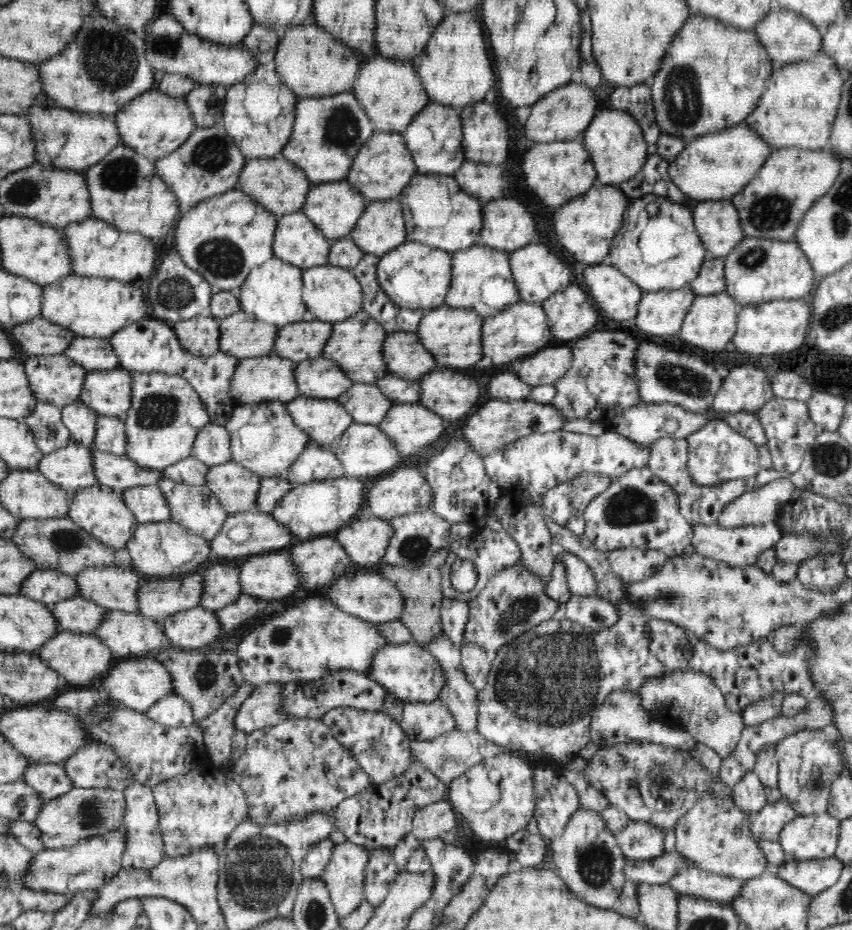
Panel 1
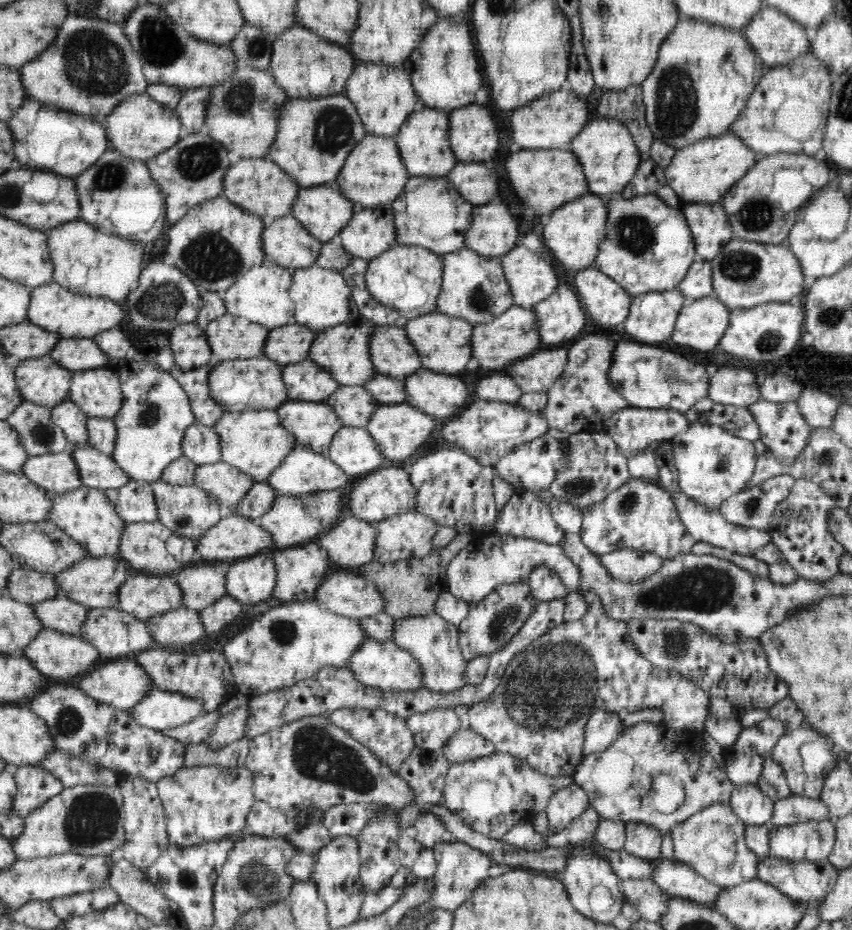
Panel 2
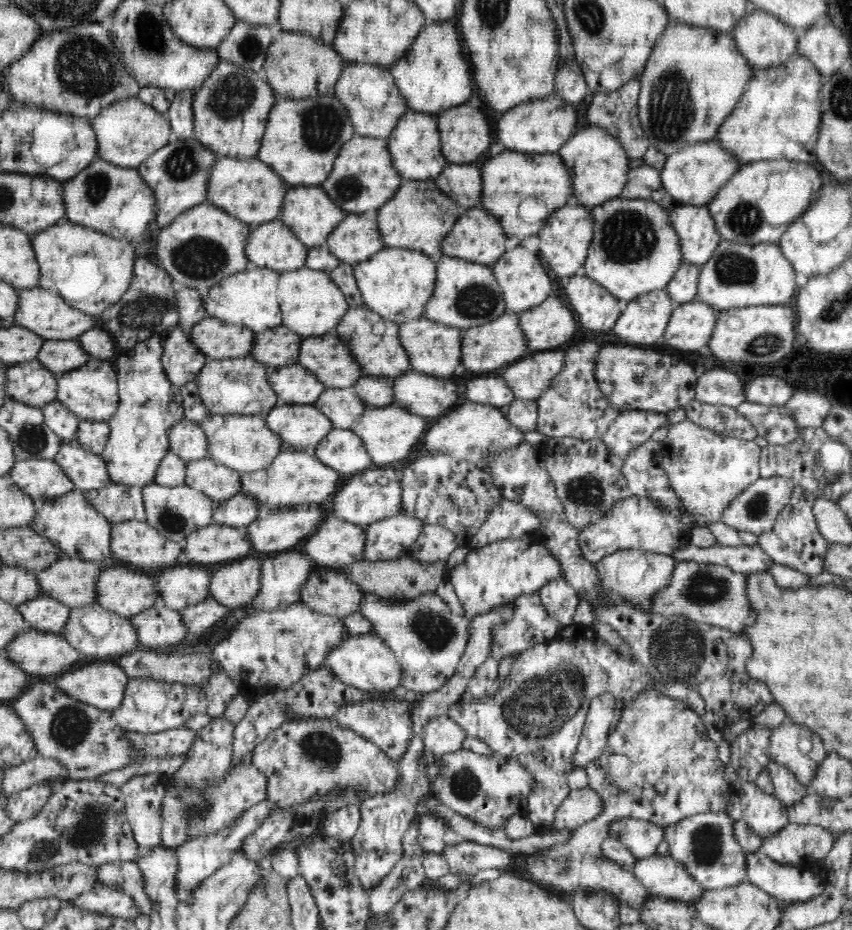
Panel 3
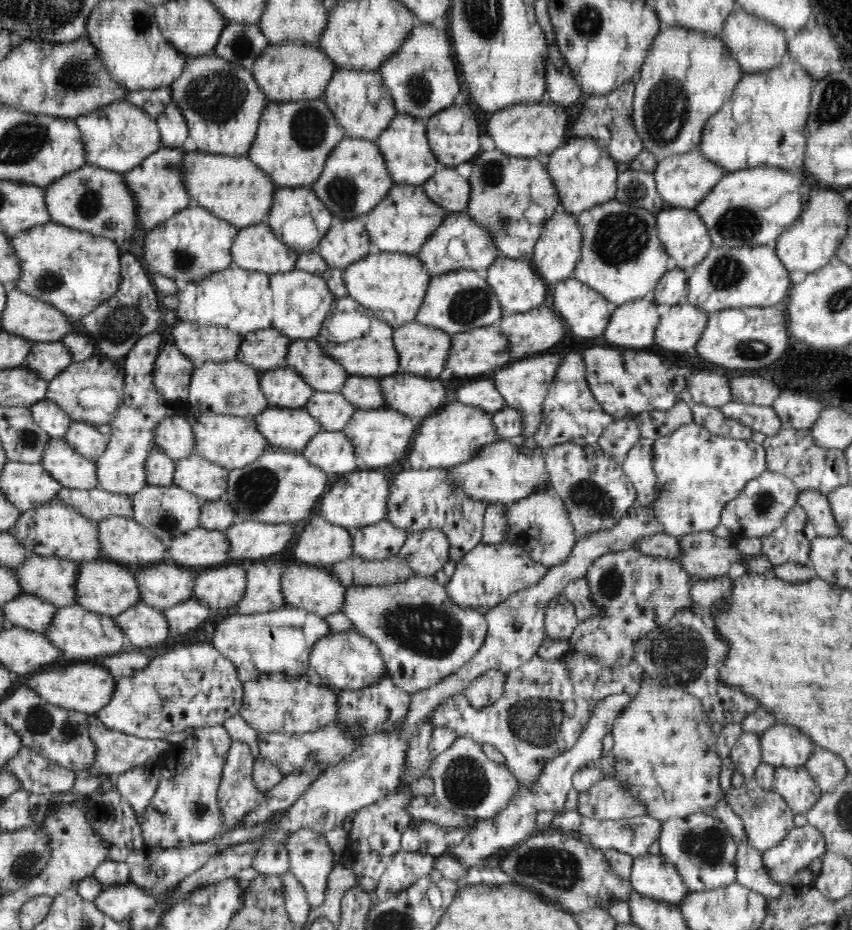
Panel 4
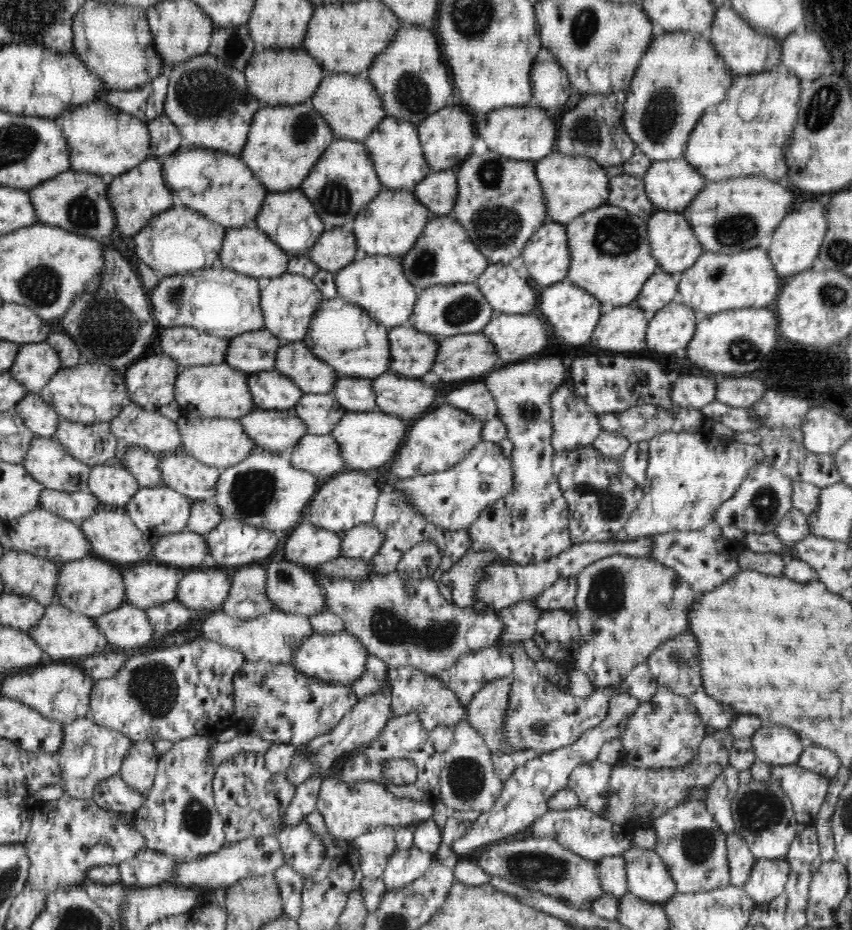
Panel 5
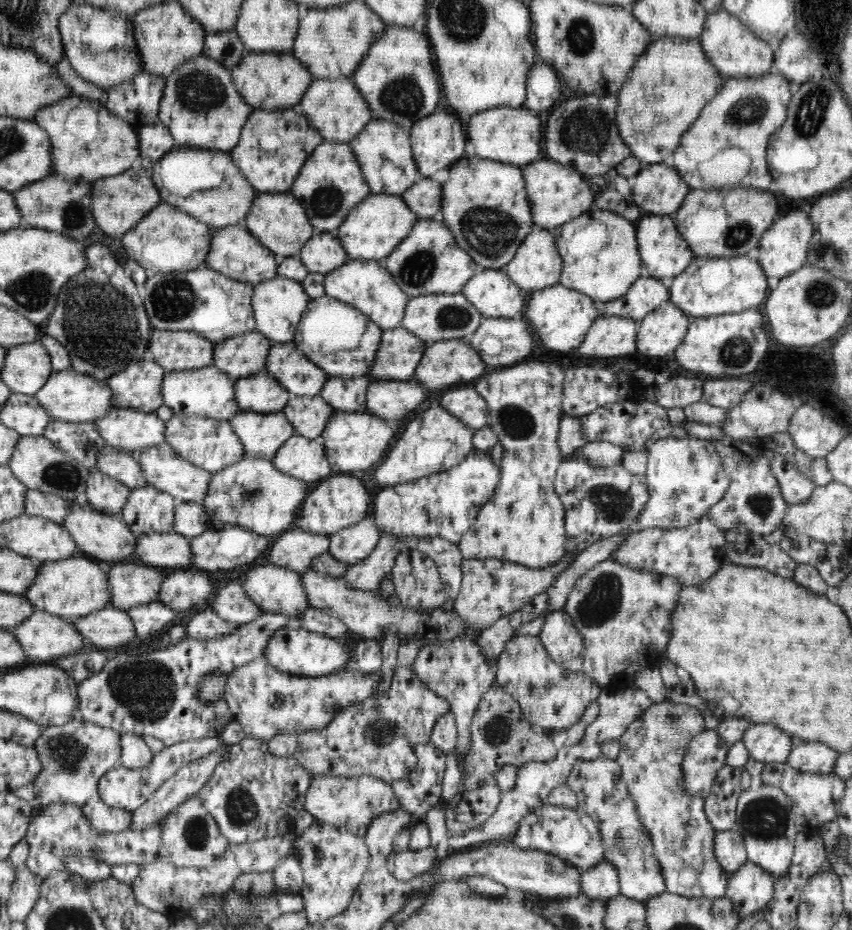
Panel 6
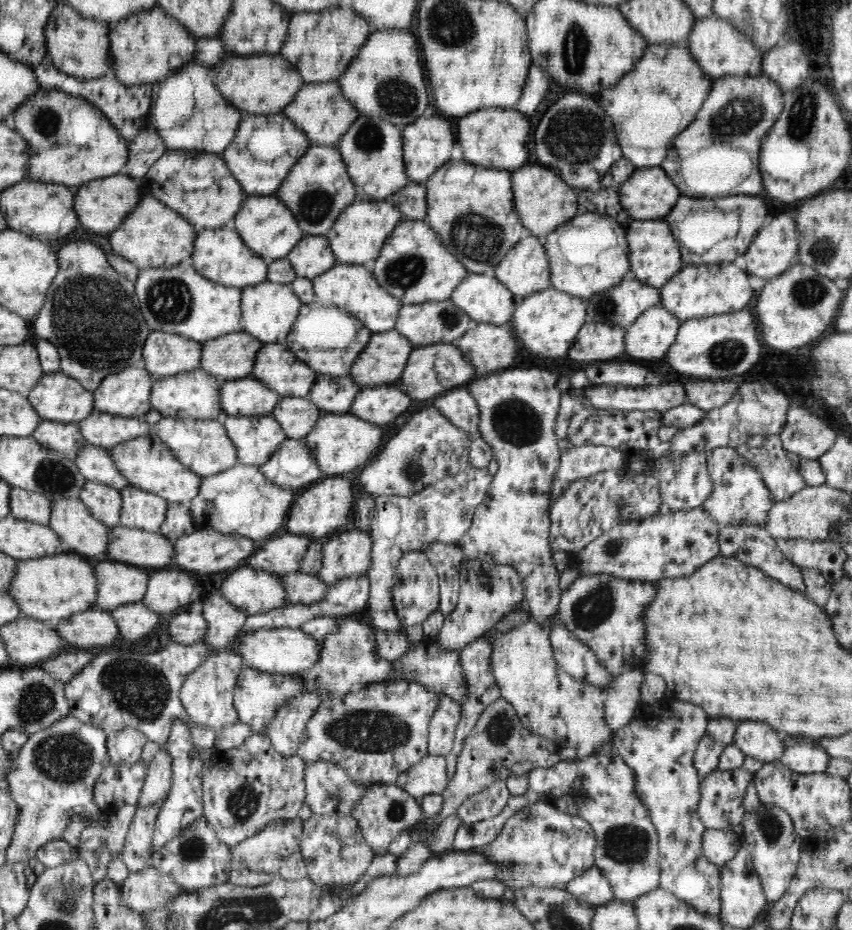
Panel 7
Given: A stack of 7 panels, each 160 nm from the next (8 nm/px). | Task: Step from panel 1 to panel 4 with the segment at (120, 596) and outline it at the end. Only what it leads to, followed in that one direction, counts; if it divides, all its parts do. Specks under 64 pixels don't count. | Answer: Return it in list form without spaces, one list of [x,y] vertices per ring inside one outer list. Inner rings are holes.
[[[32,554],[15,572],[23,593],[38,596],[41,600],[62,608],[78,604],[75,587],[78,581],[79,566],[80,564],[66,558],[42,557]]]

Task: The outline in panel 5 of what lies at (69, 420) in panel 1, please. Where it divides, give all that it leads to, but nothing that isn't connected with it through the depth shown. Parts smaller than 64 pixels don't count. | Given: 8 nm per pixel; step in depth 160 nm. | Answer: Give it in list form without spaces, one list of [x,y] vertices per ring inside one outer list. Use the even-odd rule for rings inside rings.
[[[28,392],[14,407],[22,422],[38,437],[54,437],[58,422],[62,419],[42,396]]]

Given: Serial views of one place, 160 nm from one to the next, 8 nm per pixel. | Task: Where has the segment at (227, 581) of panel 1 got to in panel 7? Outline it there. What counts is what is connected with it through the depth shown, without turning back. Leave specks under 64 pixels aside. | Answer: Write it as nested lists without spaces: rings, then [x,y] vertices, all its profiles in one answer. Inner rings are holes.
[[[110,560],[96,562],[94,566],[98,582],[95,608],[112,611],[144,599],[149,582],[146,570]]]

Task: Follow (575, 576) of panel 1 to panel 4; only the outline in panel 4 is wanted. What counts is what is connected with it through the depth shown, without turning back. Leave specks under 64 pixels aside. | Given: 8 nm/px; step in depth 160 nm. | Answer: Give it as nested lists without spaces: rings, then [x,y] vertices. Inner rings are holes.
[[[502,542],[496,545],[478,544],[459,560],[451,580],[445,585],[447,596],[461,607],[468,607],[486,614],[488,610],[506,601],[516,592],[537,586],[548,567],[535,562],[522,548]]]

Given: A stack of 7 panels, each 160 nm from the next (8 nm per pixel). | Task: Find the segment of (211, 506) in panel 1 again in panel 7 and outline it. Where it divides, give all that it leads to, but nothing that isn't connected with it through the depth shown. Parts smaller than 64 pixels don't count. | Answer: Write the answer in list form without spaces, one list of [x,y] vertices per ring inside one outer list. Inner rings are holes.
[[[134,486],[122,489],[120,494],[122,510],[119,525],[159,533],[169,505],[167,500]]]

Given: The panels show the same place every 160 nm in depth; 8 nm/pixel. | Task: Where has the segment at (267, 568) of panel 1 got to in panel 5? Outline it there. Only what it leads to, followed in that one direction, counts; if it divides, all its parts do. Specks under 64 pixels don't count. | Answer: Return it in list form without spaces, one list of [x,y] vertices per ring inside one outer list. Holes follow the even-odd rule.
[[[184,570],[176,601],[189,609],[220,610],[229,598],[231,577],[223,570]]]

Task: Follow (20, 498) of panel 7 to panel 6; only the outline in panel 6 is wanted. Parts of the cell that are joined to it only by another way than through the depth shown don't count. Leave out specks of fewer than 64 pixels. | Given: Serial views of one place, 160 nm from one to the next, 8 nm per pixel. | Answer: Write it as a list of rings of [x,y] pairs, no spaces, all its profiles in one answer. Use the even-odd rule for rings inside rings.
[[[28,489],[26,492],[24,512],[30,516],[50,519],[50,522],[62,526],[66,520],[66,516],[70,513],[70,504],[72,504],[70,499]]]

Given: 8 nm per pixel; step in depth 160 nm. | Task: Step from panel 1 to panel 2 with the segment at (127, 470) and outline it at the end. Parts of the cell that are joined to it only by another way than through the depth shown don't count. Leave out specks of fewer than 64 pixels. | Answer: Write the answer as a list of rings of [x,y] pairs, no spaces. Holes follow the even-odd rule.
[[[92,446],[72,448],[72,455],[78,465],[82,484],[90,488],[107,491],[122,488],[131,481],[112,455],[104,454]]]

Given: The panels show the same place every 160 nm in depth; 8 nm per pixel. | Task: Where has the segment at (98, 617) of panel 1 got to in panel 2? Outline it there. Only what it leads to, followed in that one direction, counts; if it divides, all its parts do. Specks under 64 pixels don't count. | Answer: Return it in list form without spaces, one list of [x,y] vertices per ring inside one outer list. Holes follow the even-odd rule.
[[[63,595],[32,605],[32,609],[38,620],[42,621],[43,628],[68,635],[80,633],[88,614],[87,607]]]

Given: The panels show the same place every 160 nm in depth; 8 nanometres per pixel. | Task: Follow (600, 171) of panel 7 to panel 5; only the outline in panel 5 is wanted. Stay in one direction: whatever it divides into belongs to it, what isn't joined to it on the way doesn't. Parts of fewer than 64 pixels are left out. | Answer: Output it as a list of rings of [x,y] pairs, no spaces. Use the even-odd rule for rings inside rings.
[[[626,92],[607,95],[586,95],[572,112],[558,118],[555,150],[568,156],[586,155],[602,168],[621,166],[633,154],[635,144],[623,125]]]

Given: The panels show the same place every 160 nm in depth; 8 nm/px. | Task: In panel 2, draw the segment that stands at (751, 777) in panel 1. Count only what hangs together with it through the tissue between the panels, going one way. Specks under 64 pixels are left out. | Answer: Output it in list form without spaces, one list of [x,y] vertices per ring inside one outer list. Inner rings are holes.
[[[757,783],[734,785],[729,805],[746,825],[770,826],[773,804],[769,797],[762,794]]]

